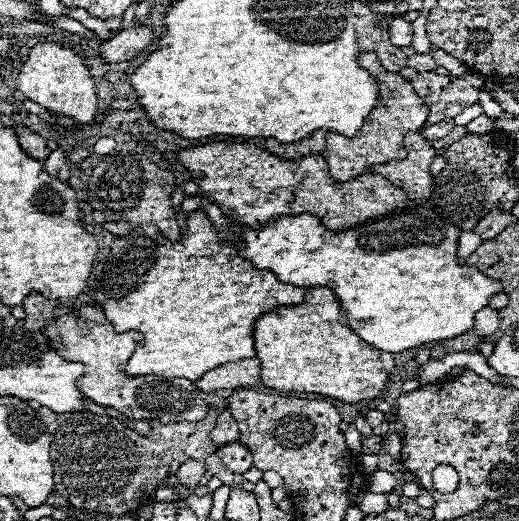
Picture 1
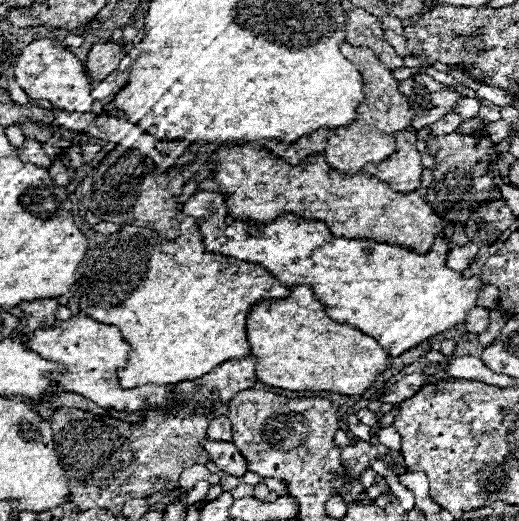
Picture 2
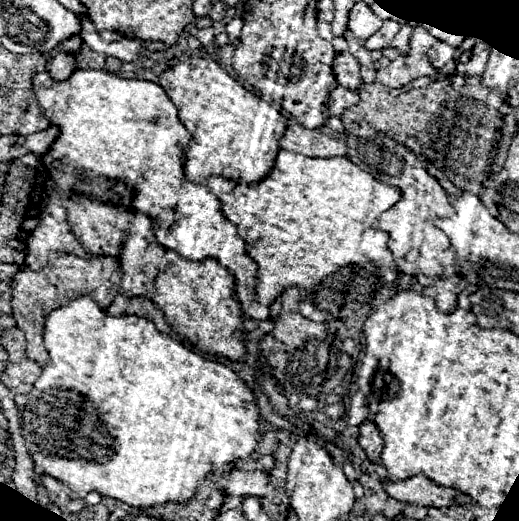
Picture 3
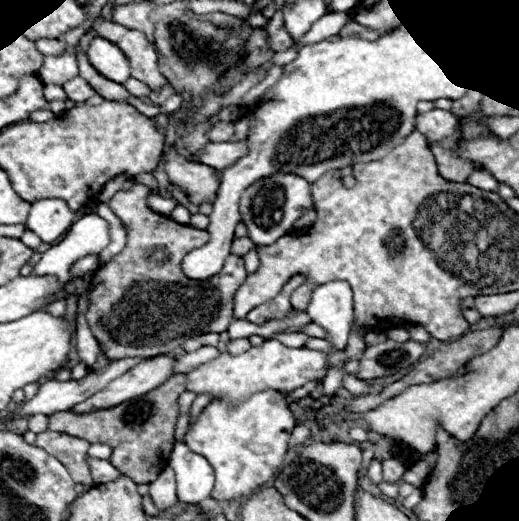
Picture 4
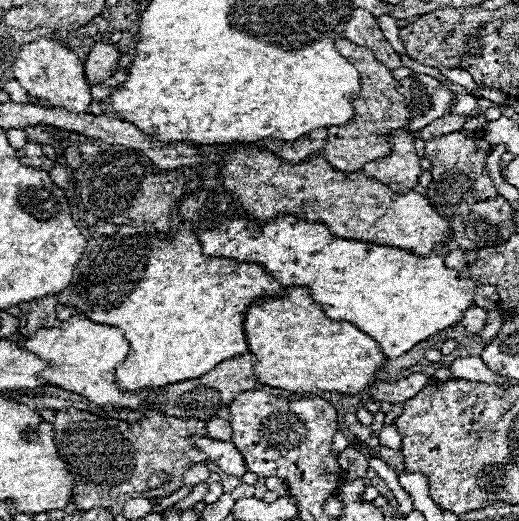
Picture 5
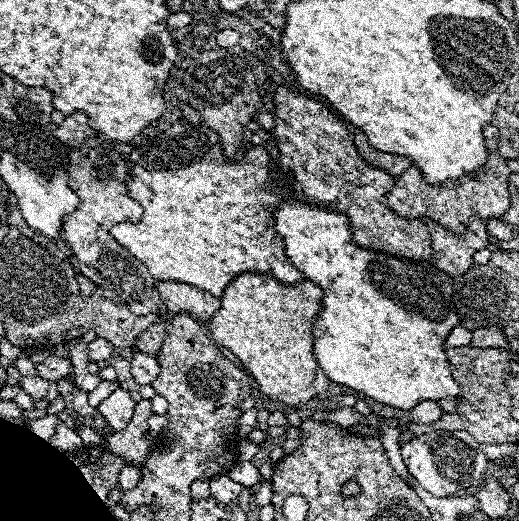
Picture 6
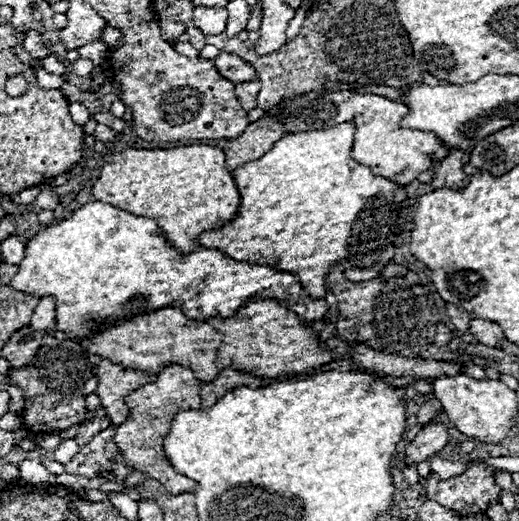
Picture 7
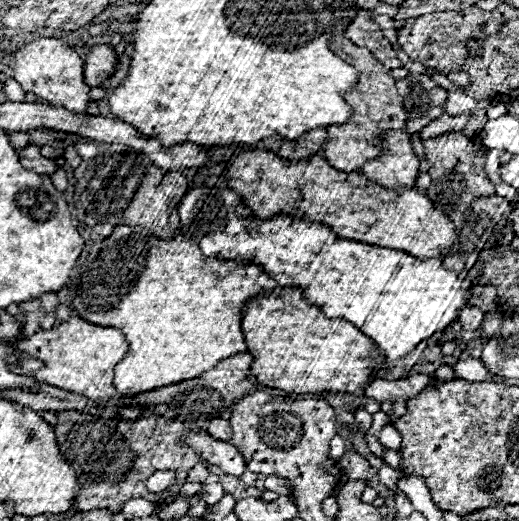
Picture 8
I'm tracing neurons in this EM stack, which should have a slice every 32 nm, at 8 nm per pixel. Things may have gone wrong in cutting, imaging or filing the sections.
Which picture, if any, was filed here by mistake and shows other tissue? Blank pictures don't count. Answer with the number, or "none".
4

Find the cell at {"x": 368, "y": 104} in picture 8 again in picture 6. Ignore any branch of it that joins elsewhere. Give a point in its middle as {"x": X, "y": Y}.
{"x": 485, "y": 196}

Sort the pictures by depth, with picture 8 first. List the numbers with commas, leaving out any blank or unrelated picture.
8, 5, 2, 7, 3, 1, 6

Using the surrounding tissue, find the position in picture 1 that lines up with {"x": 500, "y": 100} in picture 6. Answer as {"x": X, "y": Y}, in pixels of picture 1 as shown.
{"x": 358, "y": 28}

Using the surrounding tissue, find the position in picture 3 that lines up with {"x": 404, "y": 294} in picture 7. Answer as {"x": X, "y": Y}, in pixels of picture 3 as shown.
{"x": 333, "y": 355}

